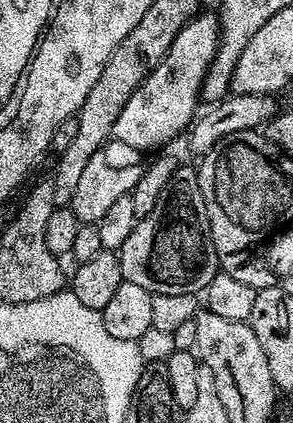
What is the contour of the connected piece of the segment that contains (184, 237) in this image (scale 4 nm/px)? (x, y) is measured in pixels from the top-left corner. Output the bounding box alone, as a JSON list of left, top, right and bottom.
[118,164,221,295]

